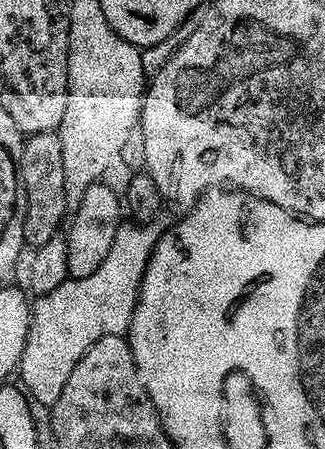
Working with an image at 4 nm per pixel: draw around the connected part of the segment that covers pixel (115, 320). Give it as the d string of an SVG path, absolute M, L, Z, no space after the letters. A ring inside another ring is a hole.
M139 222L121 223L118 235L114 237L114 246L110 255L98 274L90 274L90 278L77 280L58 286L54 294L46 294L35 301L32 309L32 325L26 342L26 350L20 359L18 380L23 391L29 396L39 400L50 409L55 408L58 398L62 398L62 390L66 390L66 382L70 382L70 374L74 374L74 366L86 358L86 354L102 338L111 336L127 337L134 322L134 310L140 301L140 287L144 285L144 275L150 266L150 258L158 246L161 229Z

